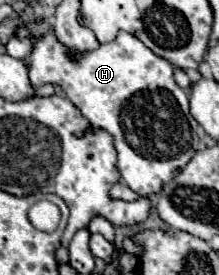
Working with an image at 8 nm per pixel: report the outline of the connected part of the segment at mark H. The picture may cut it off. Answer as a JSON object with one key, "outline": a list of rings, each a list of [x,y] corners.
{"outline":[[[35,19],[27,25],[17,27],[17,37],[33,39],[33,51],[25,59],[29,69],[29,79],[33,87],[59,85],[65,97],[83,113],[89,127],[95,131],[107,131],[113,135],[113,145],[117,149],[117,169],[123,181],[147,197],[159,193],[161,185],[167,183],[177,171],[181,171],[189,159],[199,149],[199,123],[189,115],[187,93],[173,79],[173,65],[155,55],[147,45],[143,45],[135,35],[121,31],[111,43],[103,43],[95,51],[83,51],[71,55],[71,49],[61,43],[47,19]]]}

